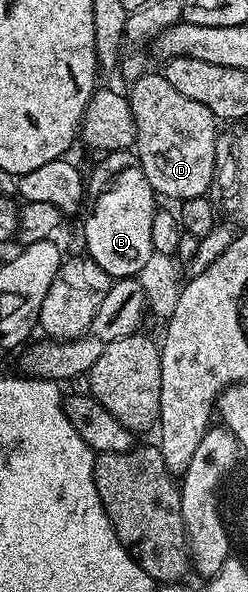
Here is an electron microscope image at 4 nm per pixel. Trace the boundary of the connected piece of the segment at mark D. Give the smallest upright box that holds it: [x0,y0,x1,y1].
[127,71,219,203]

